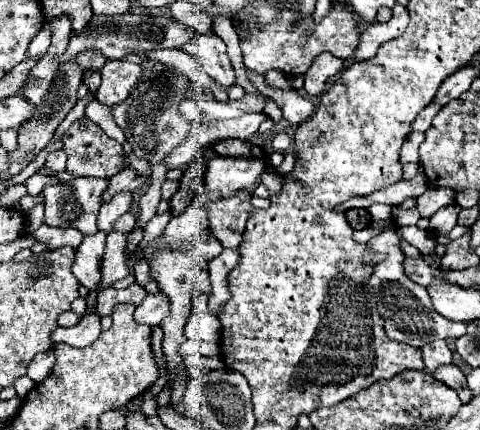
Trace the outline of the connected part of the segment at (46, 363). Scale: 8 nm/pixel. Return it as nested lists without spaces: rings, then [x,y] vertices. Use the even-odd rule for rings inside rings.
[[[50,348],[44,354],[34,356],[34,360],[28,366],[28,376],[38,384],[42,380],[46,380],[46,376],[50,374],[50,368],[54,366],[54,348]]]

